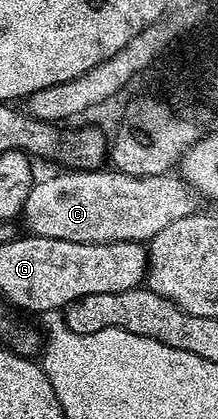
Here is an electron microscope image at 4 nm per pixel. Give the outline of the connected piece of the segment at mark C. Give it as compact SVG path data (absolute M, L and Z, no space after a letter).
M115 168L65 170L62 176L33 181L22 211L22 223L29 235L78 244L107 242L151 242L162 228L197 213L197 195L175 173L158 176L130 176Z

